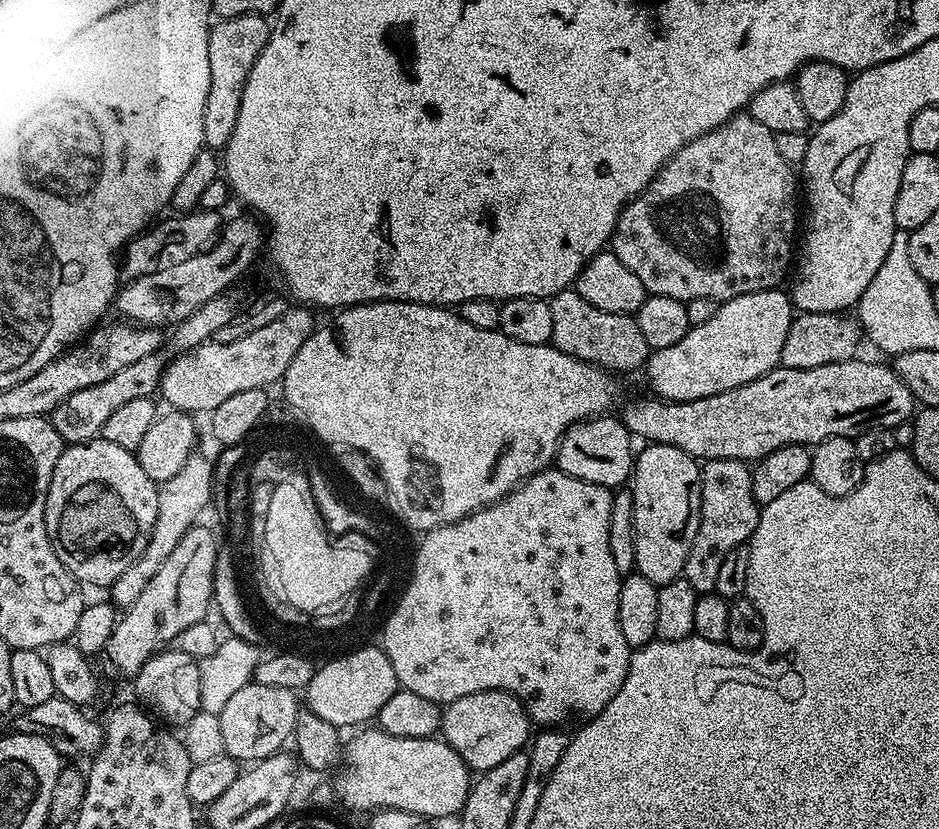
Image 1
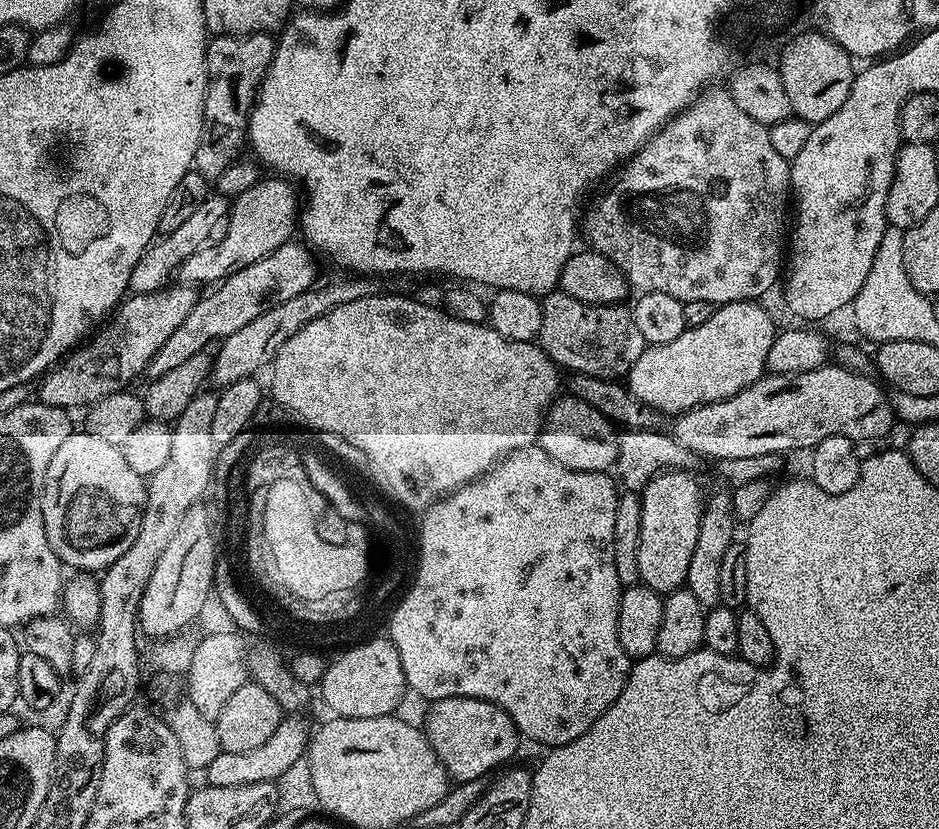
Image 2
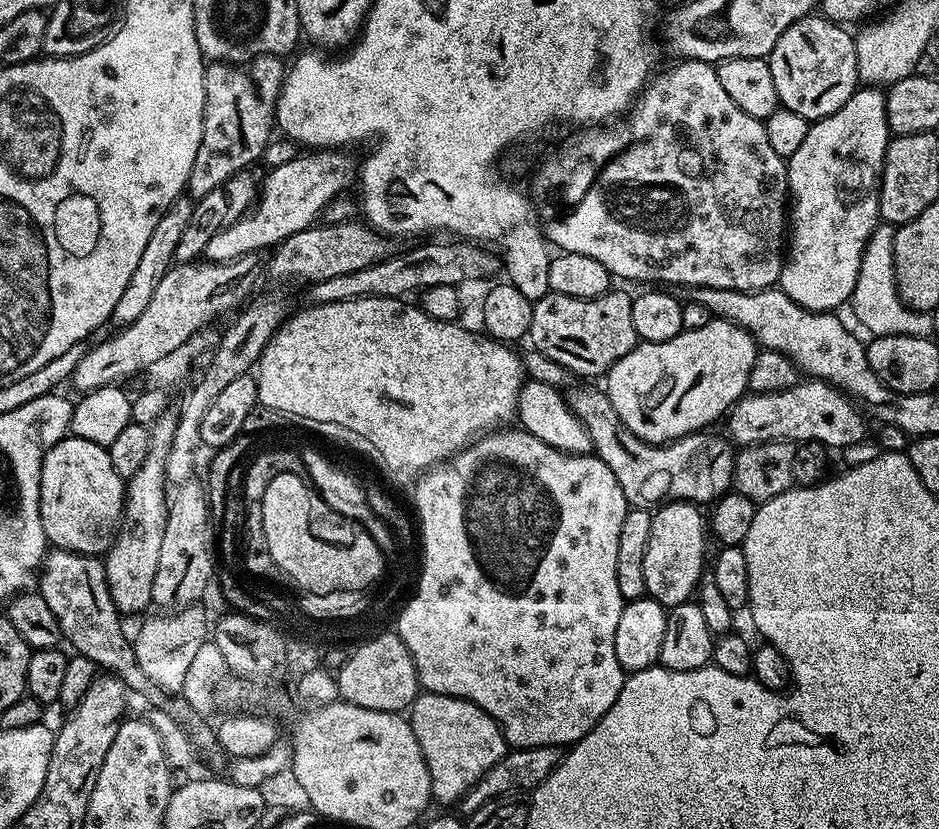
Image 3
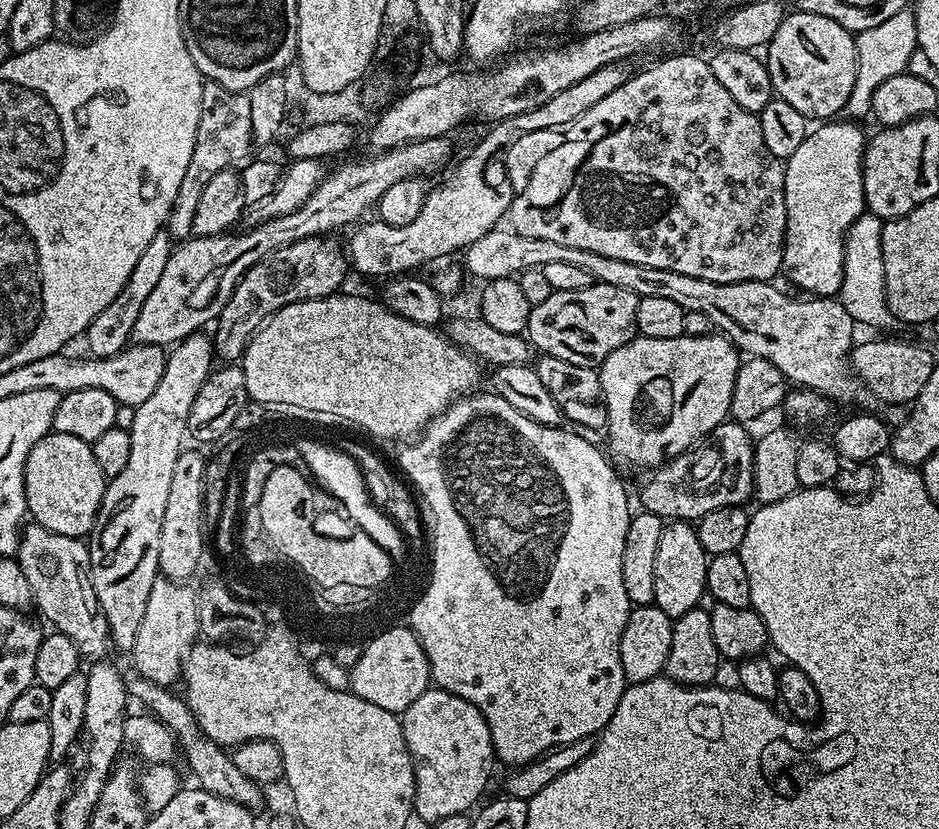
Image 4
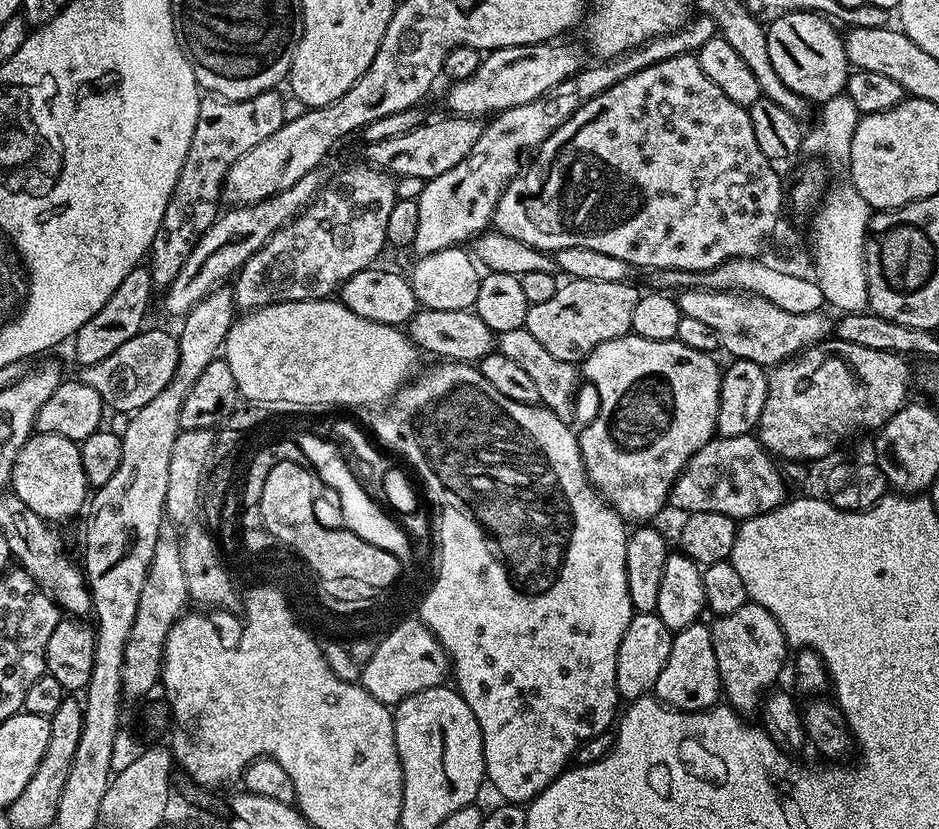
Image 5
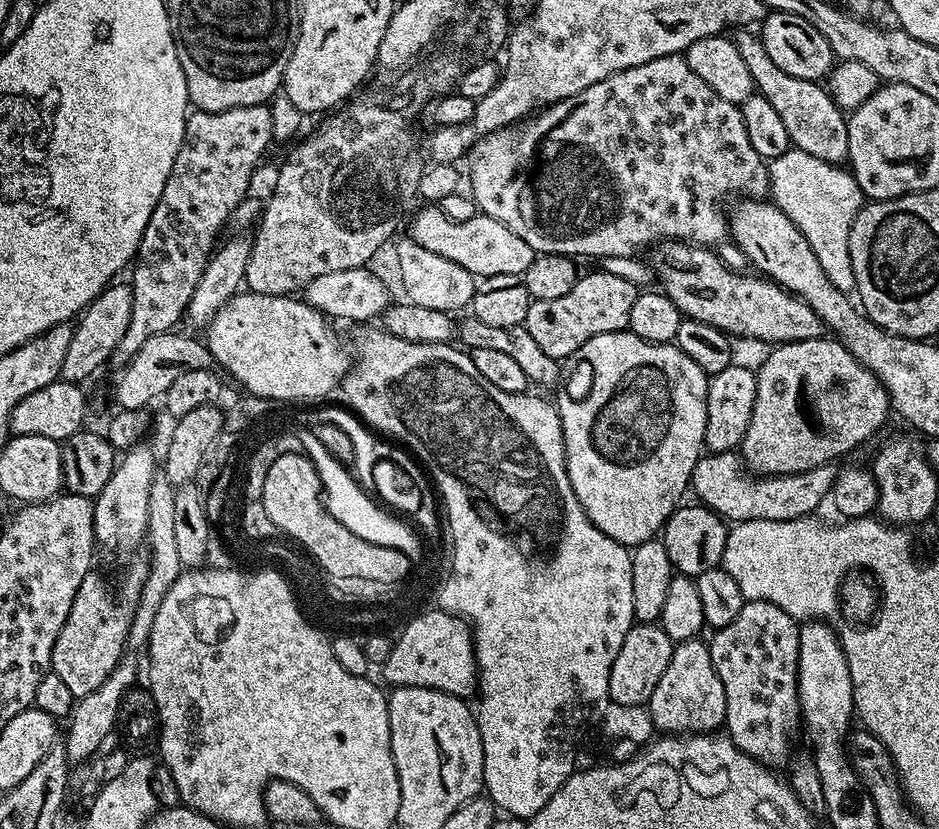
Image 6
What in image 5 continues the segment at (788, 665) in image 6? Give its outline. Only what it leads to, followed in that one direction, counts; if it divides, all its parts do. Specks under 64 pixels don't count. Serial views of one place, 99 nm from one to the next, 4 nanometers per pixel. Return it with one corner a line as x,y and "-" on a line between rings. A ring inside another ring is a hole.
749,602
742,606
742,610
734,610
734,614
713,619
710,627
722,696
727,707
741,714
749,714
755,708
757,711
775,685
772,683
779,678
788,652
790,656
790,645
782,634
782,626
778,626
770,610

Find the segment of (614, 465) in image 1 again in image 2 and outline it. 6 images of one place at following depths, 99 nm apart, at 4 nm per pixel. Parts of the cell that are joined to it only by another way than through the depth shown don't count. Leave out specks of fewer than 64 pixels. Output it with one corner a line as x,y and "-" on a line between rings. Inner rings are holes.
584,402
579,403
566,405
564,412
556,406
547,413
546,423
538,437
539,447
547,456
554,458
554,462
575,472
607,473
615,465
618,447
614,432
612,436
613,425
609,417
597,408

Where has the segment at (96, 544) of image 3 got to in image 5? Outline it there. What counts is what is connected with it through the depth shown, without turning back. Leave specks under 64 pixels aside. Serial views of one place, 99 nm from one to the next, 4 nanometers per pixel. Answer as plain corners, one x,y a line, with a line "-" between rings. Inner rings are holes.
36,432
29,436
22,450
18,450
18,458
12,467
10,491
22,498
22,502
43,520
57,522
68,520
79,512
81,515
90,496
90,485
86,470
82,470
79,443
62,438
62,434

